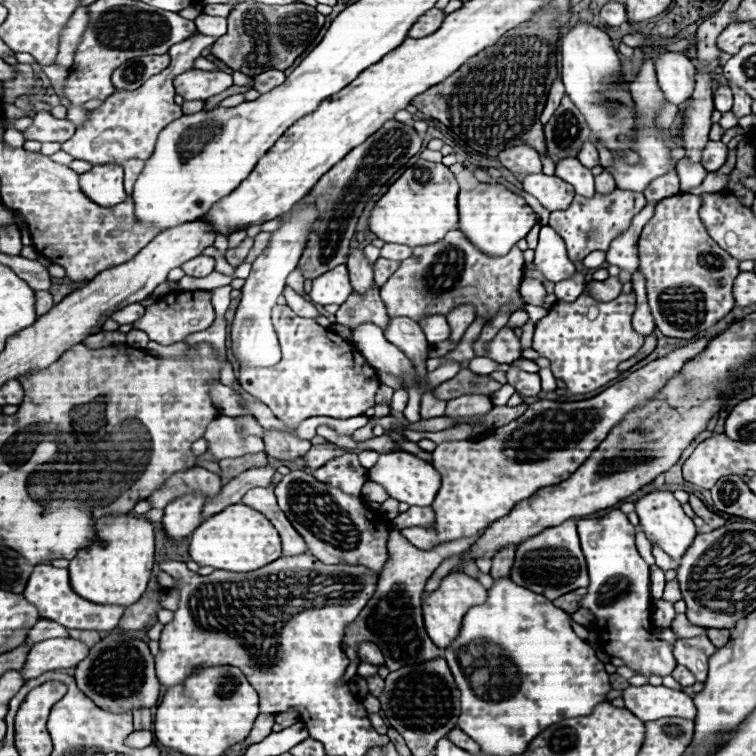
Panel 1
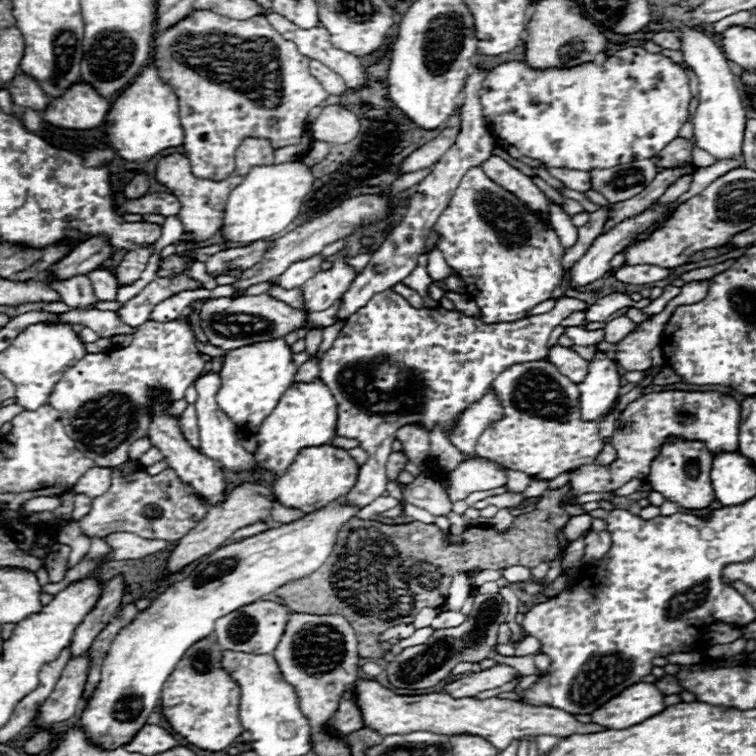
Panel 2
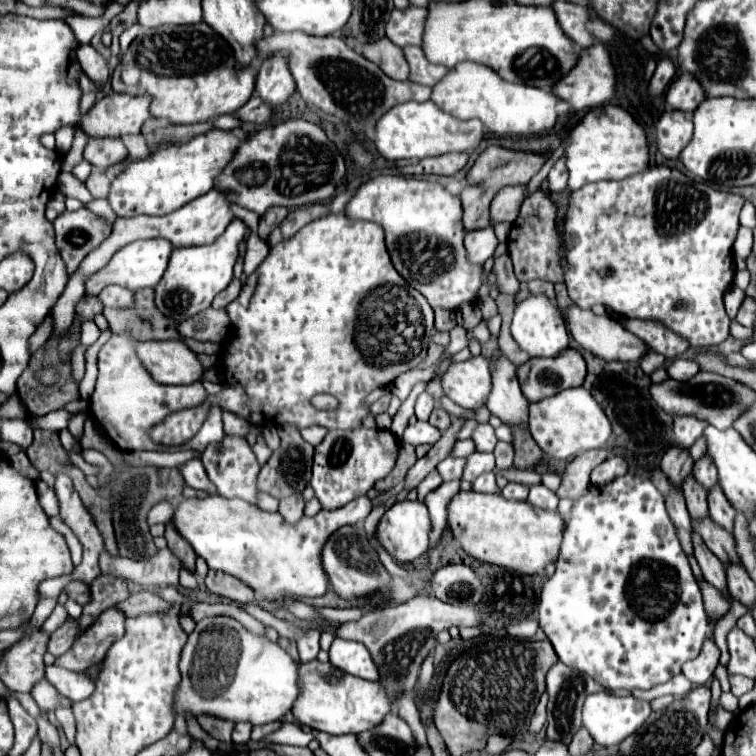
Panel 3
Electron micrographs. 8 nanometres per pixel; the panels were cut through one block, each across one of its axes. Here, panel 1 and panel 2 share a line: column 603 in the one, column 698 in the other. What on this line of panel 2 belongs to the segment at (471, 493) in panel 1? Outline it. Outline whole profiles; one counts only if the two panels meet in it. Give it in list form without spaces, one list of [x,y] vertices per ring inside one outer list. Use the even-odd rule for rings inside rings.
[[[668,390],[668,392],[644,394],[634,402],[630,402],[616,422],[616,430],[612,434],[616,460],[610,462],[608,466],[590,464],[586,468],[574,470],[570,474],[570,486],[576,494],[586,494],[586,492],[612,492],[630,480],[646,482],[650,464],[654,456],[660,454],[662,444],[668,438],[682,438],[690,442],[700,440],[712,454],[736,452],[738,420],[740,420],[740,404],[734,398],[720,392]],[[716,408],[722,408],[722,412],[716,412]]]

